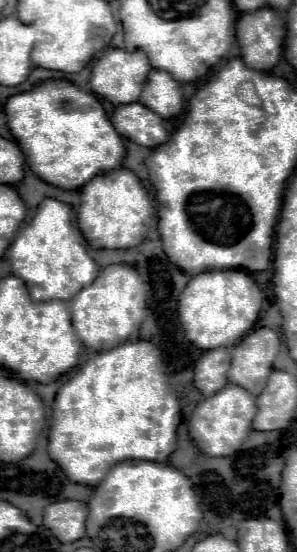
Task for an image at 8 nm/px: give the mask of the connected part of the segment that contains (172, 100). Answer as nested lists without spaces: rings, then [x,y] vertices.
[[[152,70],[140,94],[140,102],[152,108],[162,118],[172,118],[182,112],[182,90],[180,84],[162,70]]]

